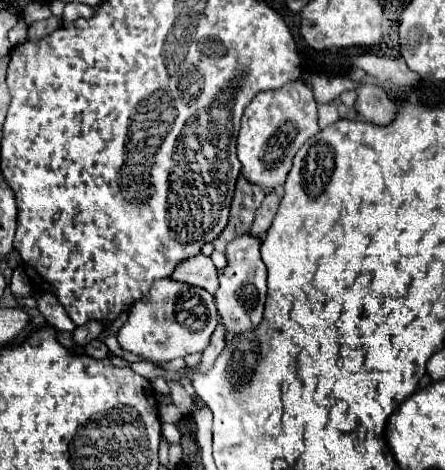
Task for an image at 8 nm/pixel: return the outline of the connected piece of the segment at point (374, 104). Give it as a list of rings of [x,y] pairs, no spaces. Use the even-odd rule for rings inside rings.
[[[359,85],[357,87],[357,113],[375,125],[387,125],[393,121],[397,105],[391,97],[377,85]]]

